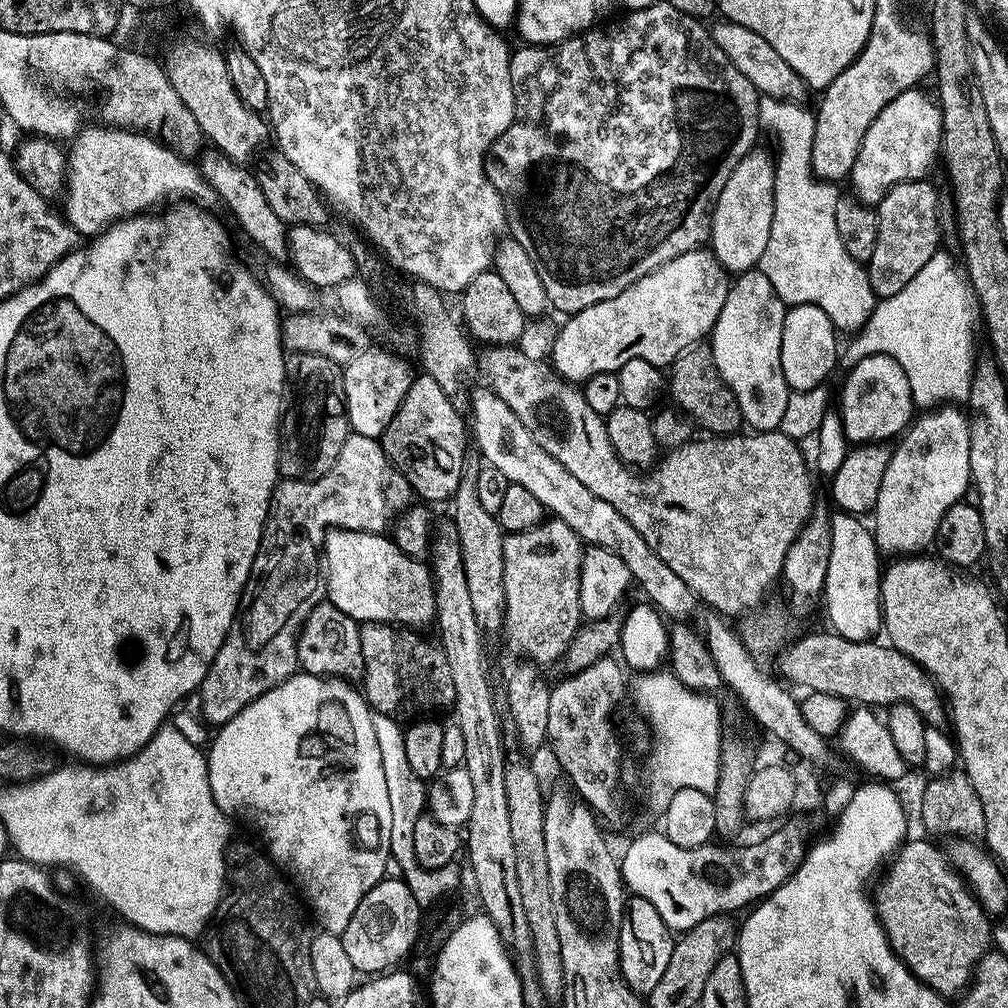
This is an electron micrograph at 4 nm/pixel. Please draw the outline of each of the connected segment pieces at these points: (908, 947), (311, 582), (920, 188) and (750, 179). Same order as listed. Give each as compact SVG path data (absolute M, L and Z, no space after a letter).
M909 839L887 865L883 875L879 877L874 888L876 916L884 928L888 945L892 947L893 954L927 988L934 990L942 997L956 998L971 984L977 962L990 951L993 925L988 924L989 913L985 912L972 889L968 887L960 873L950 866L949 857L945 853L943 856L932 845L935 843L931 839L923 839Z
M352 432L346 438L334 466L316 480L281 479L272 491L268 517L262 530L258 554L250 570L250 578L240 598L240 611L230 626L206 678L200 683L198 695L203 718L213 726L230 722L234 714L241 712L254 698L266 694L283 680L296 675L296 643L300 628L306 622L310 610L322 603L326 596L326 581L322 553L324 535L330 528L345 528L355 532L387 533L405 508L413 503L414 493L408 479L398 471L384 453L384 445L375 436L363 436Z
M931 179L907 180L894 186L882 198L882 202L875 205L878 218L878 243L874 246L874 254L866 262L870 286L874 294L881 300L886 300L900 290L933 258L941 247L940 244L940 196L931 184Z
M760 151L749 152L738 166L734 166L734 174L726 178L726 186L722 186L722 194L718 194L718 202L712 211L710 251L730 274L753 271L759 265L762 250L766 250L766 242L770 239L770 226L774 222L776 166L769 153L767 156Z

